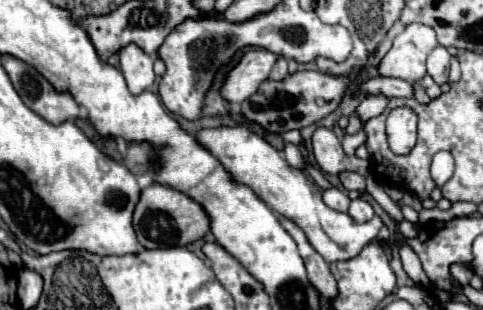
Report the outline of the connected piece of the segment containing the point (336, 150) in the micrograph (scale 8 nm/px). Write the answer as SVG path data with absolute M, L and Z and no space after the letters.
M317 128L311 138L313 156L319 168L327 174L341 174L345 170L359 172L361 176L369 174L369 160L361 160L357 156L345 156L339 138L329 128Z

